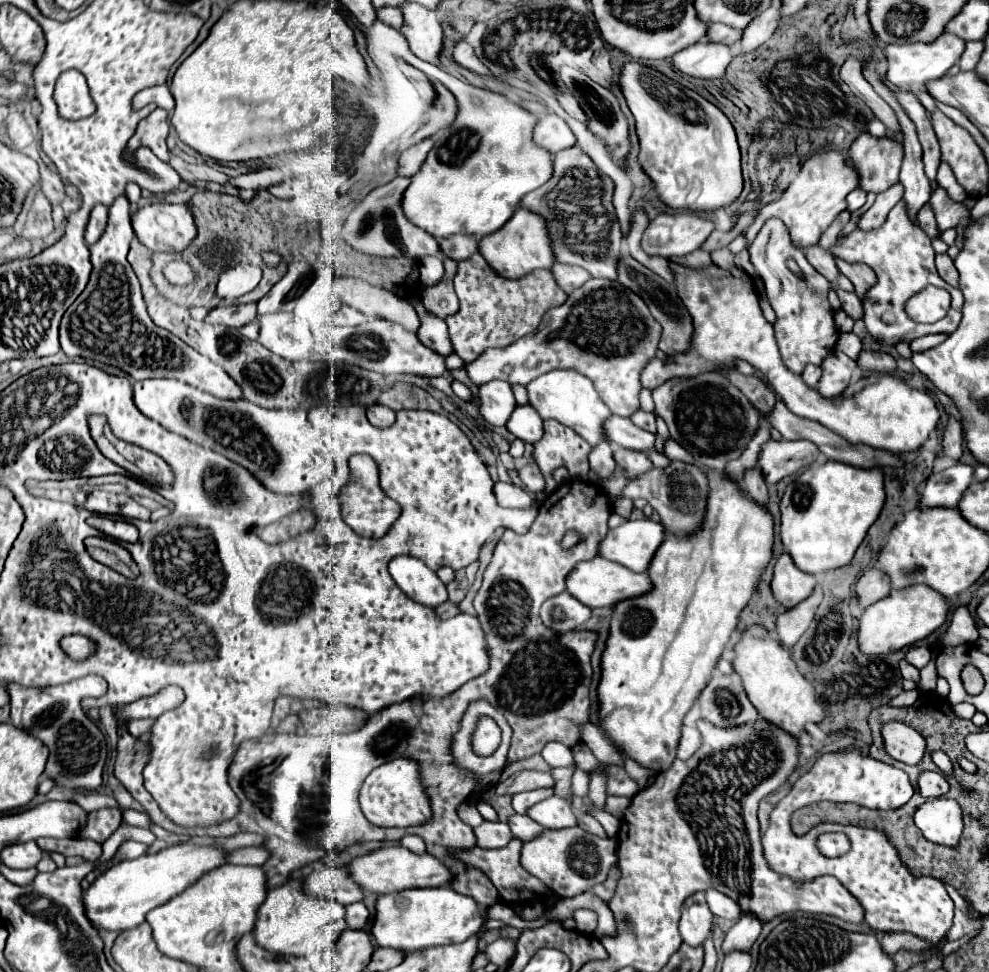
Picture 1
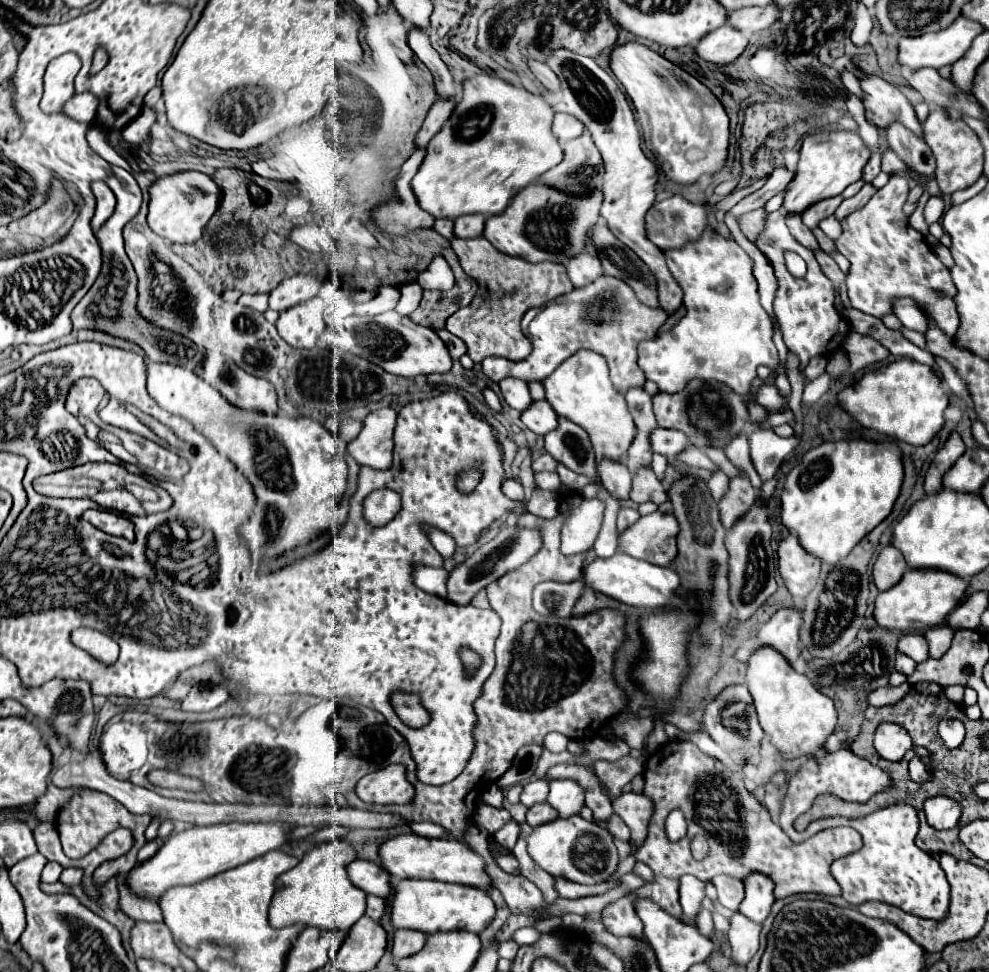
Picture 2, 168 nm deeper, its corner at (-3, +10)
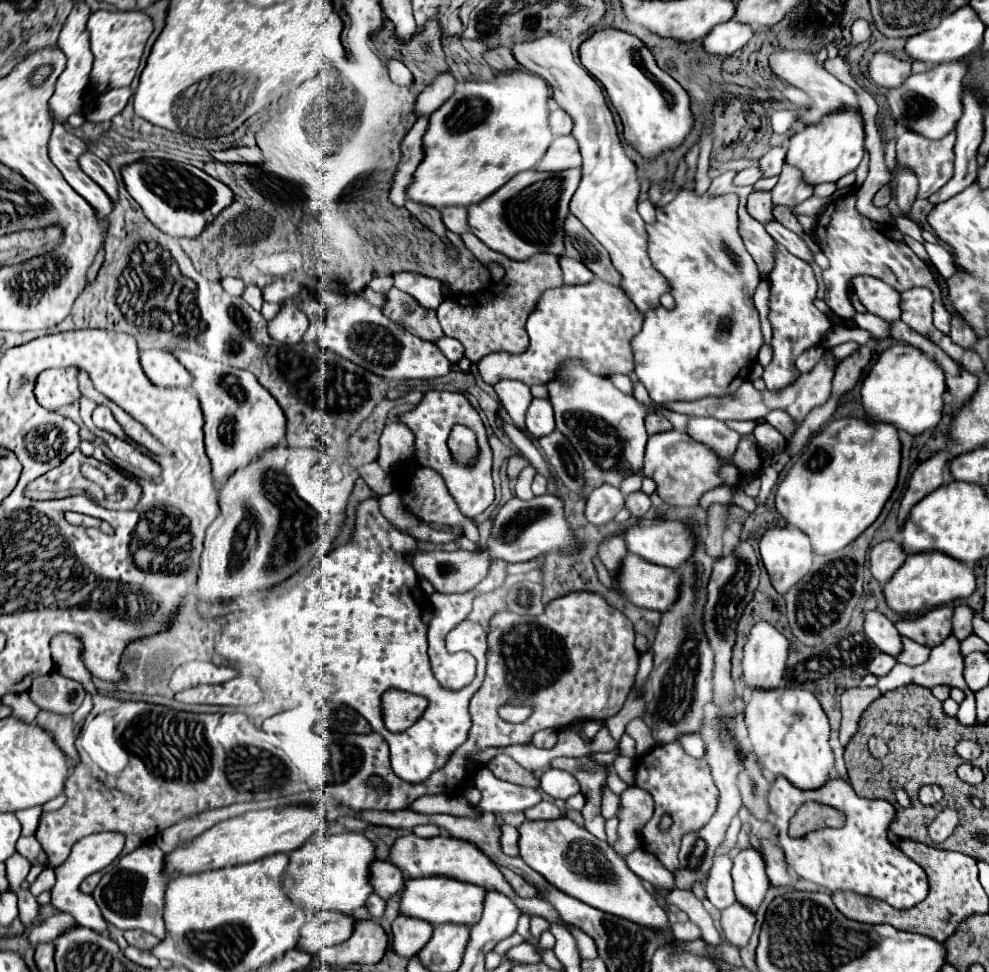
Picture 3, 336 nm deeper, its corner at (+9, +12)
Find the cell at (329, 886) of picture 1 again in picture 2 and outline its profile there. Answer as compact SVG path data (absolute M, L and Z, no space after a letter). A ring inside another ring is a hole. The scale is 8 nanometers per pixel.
M355 860L347 866L347 870L351 882L367 894L375 894L381 898L387 898L391 894L391 876L387 870L383 870L381 864L369 860Z

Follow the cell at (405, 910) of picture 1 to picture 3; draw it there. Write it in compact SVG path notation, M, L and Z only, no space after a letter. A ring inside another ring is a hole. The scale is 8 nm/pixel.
M445 876L411 878L411 880L405 880L405 888L399 892L399 914L425 920L433 926L443 922L473 926L477 924L477 920L481 920L483 900L485 900L485 890L481 886L449 880Z

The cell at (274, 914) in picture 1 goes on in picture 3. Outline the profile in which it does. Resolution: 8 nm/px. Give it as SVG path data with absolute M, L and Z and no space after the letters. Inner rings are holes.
M343 832L335 836L319 834L319 838L309 838L301 848L289 854L289 866L283 880L285 896L303 906L305 912L335 910L349 916L361 908L373 892L367 882L369 864L373 860L373 844L359 832Z

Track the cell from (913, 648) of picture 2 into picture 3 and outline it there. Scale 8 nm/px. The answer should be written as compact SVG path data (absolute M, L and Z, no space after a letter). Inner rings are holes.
M867 612L865 616L865 632L867 636L877 644L877 648L885 654L899 656L901 654L901 634L897 632L895 624L887 620L879 612Z

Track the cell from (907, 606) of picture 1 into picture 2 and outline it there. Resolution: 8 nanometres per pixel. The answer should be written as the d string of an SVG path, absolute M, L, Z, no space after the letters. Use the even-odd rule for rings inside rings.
M909 568L899 584L891 590L885 590L875 600L875 620L881 626L897 628L903 632L925 630L939 624L945 624L947 614L959 604L969 588L969 580L949 574L945 570L913 570Z

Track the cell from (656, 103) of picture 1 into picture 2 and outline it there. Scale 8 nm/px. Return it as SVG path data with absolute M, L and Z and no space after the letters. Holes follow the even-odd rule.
M625 42L621 46L615 46L609 56L609 66L613 74L621 78L621 84L635 106L637 122L643 132L645 144L653 152L657 164L663 168L669 180L677 184L693 184L701 176L713 176L725 166L729 146L729 118L721 102L705 84L701 84L697 78L683 72L681 68L639 42Z

